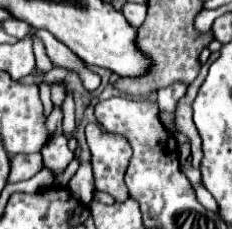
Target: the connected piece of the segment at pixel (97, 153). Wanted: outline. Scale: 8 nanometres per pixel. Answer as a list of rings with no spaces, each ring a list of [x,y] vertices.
[[[87,124],[85,136],[91,148],[95,190],[111,194],[117,202],[125,200],[129,196],[123,182],[131,158],[129,142],[125,136],[103,132],[99,124]]]

